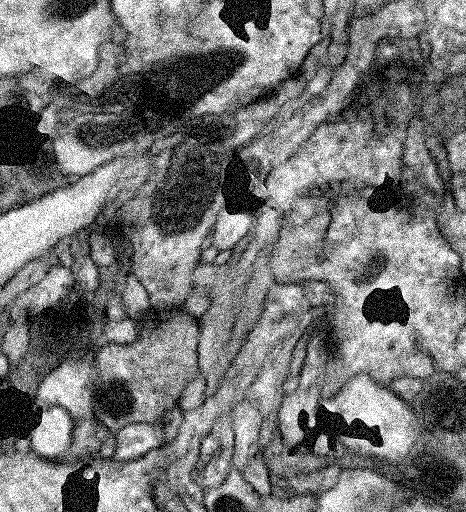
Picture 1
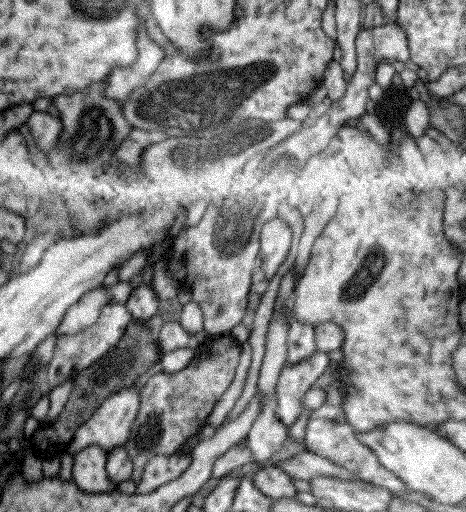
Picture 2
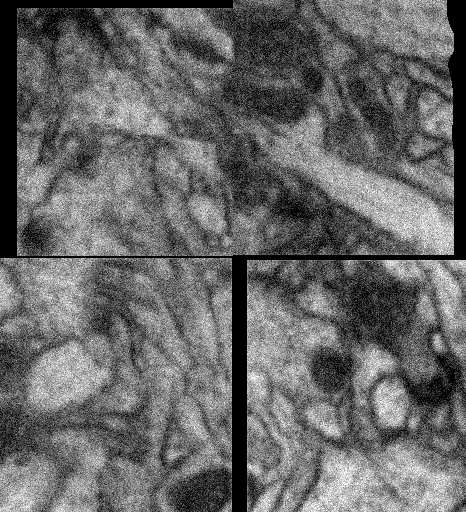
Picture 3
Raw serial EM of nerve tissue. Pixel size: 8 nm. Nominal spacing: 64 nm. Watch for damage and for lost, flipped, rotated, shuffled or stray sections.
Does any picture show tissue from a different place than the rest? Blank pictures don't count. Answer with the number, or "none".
none

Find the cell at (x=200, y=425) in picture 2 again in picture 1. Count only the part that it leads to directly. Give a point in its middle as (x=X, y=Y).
(x=134, y=382)

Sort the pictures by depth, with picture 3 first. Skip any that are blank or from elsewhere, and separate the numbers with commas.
3, 1, 2

